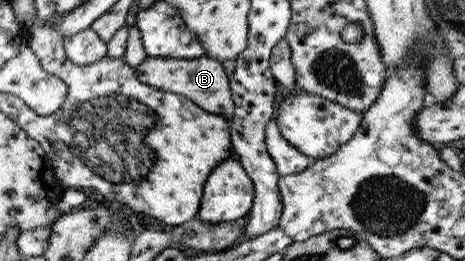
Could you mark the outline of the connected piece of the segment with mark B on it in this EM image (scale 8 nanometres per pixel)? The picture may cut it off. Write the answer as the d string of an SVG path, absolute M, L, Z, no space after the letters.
M206 54L196 59L176 59L152 57L147 55L135 72L143 84L154 86L165 92L173 92L189 97L191 101L202 106L207 111L223 116L231 116L234 111L229 76L225 73L223 63L208 57Z

